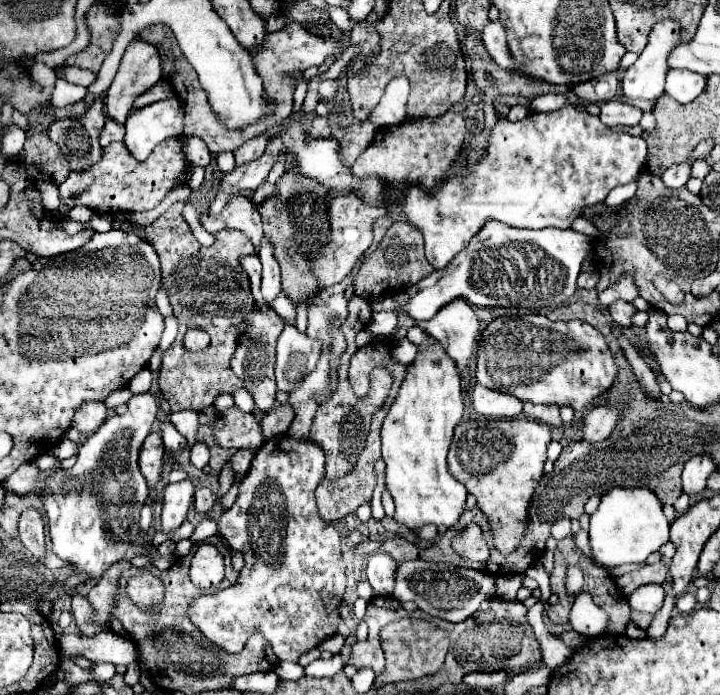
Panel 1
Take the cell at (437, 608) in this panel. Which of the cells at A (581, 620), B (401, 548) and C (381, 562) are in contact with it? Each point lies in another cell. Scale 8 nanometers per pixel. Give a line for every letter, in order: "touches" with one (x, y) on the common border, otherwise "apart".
A: apart
B: touches (409, 559)
C: touches (393, 577)

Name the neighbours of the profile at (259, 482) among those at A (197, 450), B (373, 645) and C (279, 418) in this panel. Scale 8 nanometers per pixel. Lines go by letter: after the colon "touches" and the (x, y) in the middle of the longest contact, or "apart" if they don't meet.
A: apart
B: apart
C: touches (274, 437)

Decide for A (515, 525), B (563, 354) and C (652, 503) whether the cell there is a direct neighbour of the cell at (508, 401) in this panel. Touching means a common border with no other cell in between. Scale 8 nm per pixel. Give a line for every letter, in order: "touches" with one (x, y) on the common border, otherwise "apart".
A: touches (498, 418)
B: touches (500, 391)
C: apart

